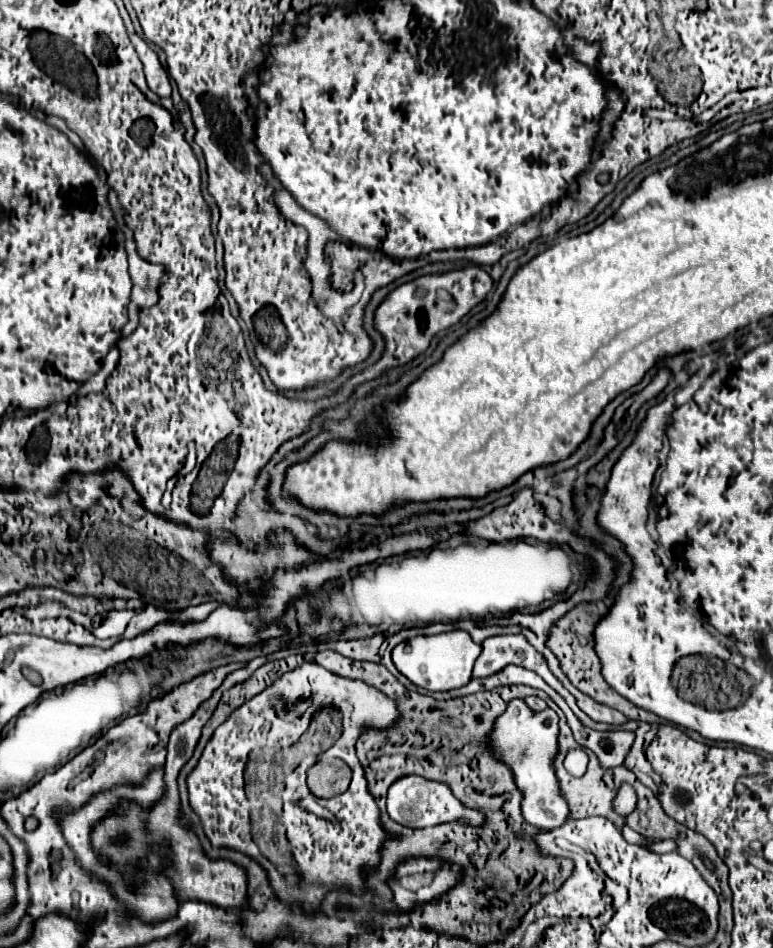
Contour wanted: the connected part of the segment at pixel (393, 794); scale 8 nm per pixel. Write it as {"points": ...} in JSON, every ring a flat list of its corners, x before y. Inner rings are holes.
{"points":[[417,774,403,776,391,784,389,794,387,794,387,812,395,822,409,826,409,828,427,828,427,826,451,822,457,818,465,818,471,826,479,826,483,822,481,814,465,810,461,806,461,802,453,796,451,788,445,786,445,782,427,780,427,778,417,776]]}

